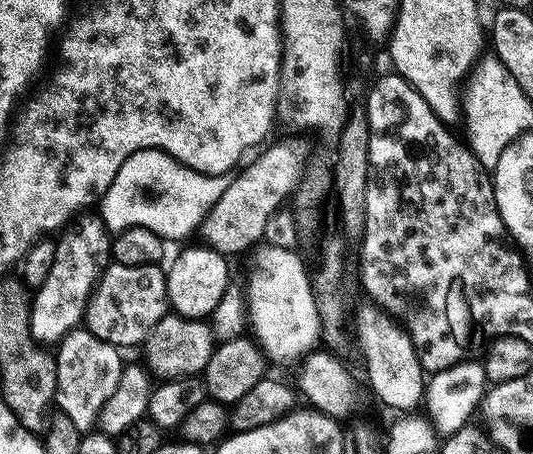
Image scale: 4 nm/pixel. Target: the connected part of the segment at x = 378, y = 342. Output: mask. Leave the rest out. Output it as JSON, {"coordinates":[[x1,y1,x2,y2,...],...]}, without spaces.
{"coordinates":[[366,303,353,313,353,333,357,338,357,349,367,360,367,381,371,389,395,411,415,411,424,400,425,371,419,362,411,336,388,310]]}

